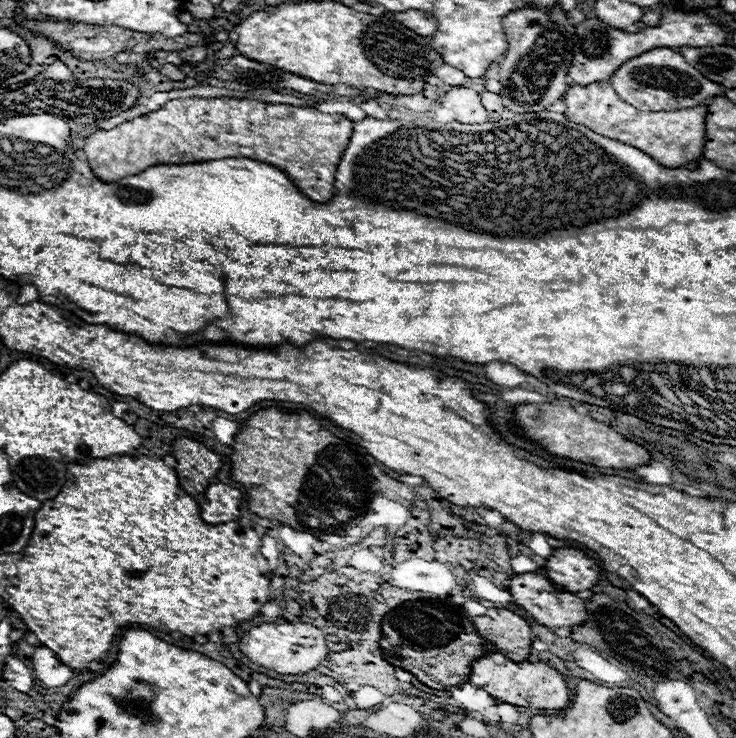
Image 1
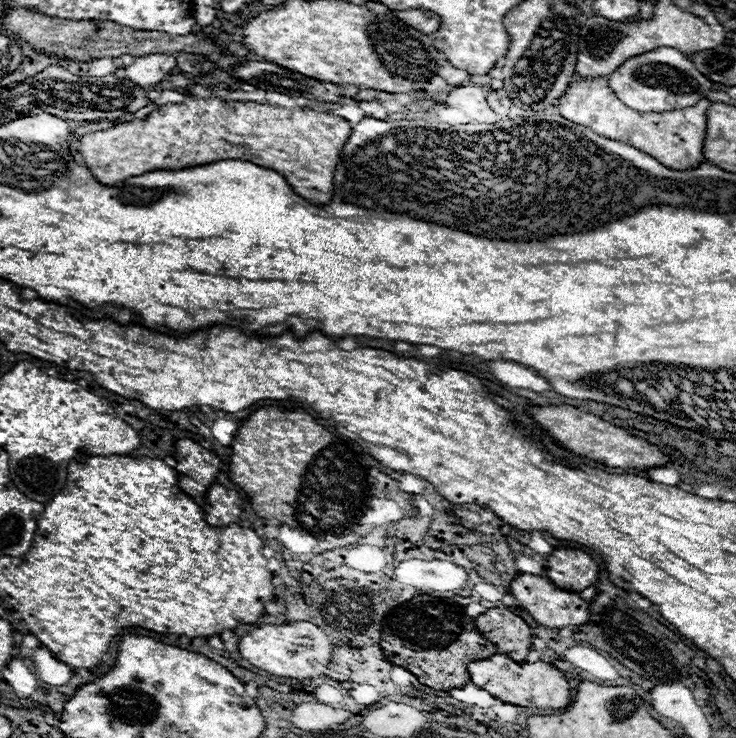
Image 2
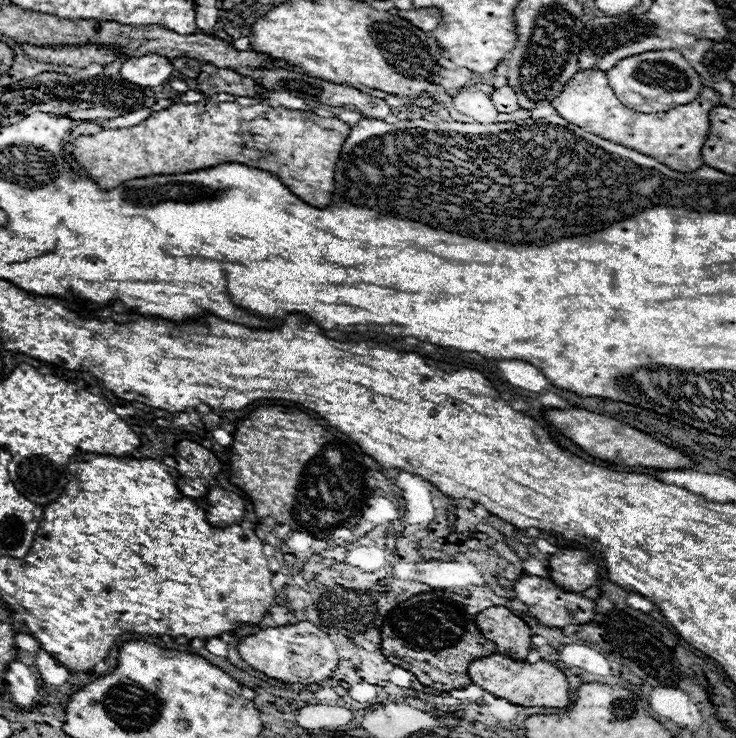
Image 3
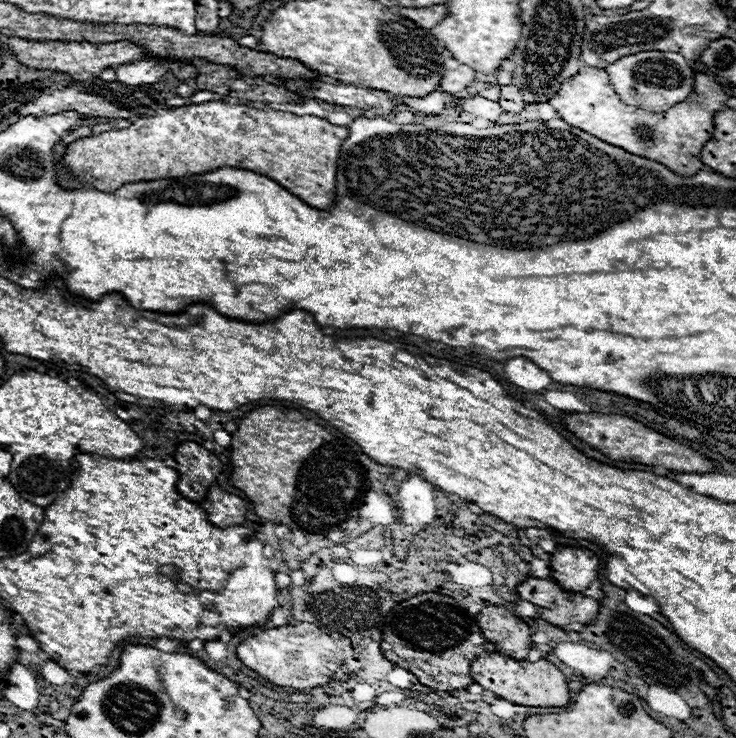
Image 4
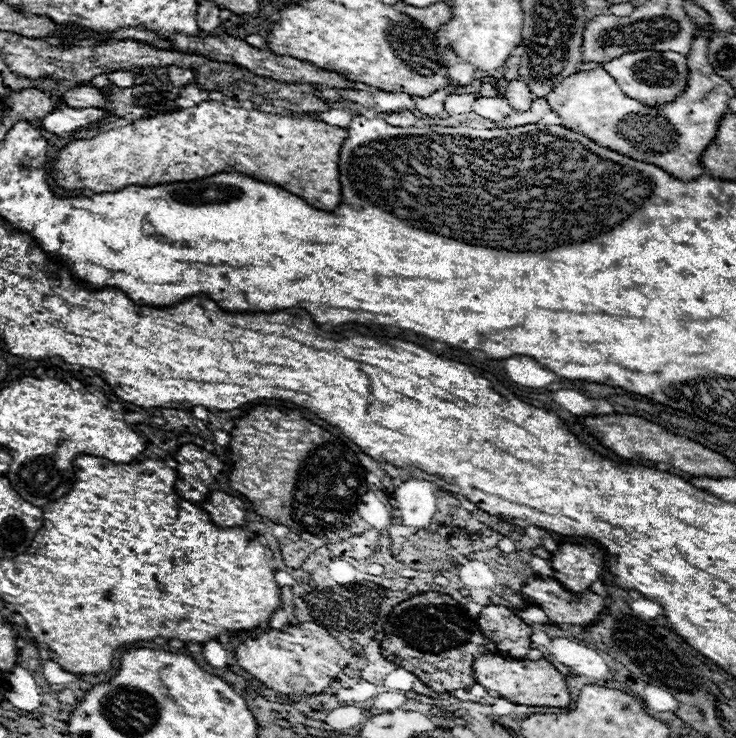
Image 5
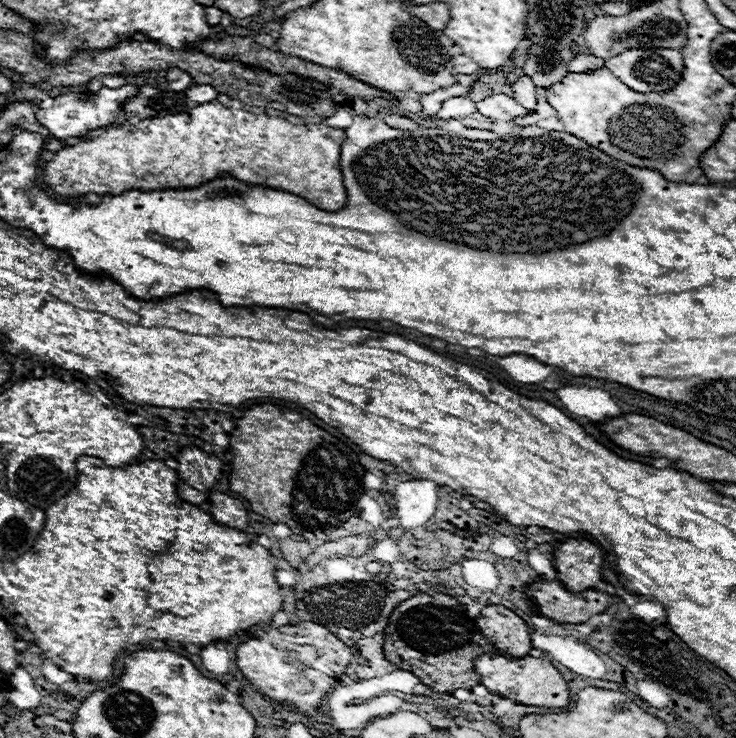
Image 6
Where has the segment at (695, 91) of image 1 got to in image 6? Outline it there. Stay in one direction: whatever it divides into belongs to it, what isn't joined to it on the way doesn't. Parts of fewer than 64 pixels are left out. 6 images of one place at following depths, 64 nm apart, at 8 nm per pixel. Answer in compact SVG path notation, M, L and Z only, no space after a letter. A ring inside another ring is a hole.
M648 48L648 50L628 50L622 52L614 58L604 60L606 68L620 80L624 82L630 90L634 92L668 92L672 90L684 72L684 58L678 50L670 50L670 48Z

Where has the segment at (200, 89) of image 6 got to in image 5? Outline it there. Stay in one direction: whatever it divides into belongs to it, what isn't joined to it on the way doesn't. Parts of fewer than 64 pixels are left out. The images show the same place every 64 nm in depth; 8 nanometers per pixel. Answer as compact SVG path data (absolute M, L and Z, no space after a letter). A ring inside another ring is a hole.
M192 84L182 86L182 88L178 90L178 94L180 94L182 100L194 102L194 104L198 104L198 102L202 102L202 100L208 100L208 90L200 90L200 88L192 86Z

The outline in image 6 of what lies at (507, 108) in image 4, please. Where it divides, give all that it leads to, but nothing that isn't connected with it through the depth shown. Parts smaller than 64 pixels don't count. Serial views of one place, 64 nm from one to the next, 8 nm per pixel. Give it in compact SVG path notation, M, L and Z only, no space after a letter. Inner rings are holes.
M520 76L514 84L510 84L512 86L512 90L514 90L514 94L512 94L512 98L520 104L520 106L524 106L524 108L528 108L528 110L532 110L534 106L536 106L536 86L532 84L532 82L528 82L526 80L526 76Z

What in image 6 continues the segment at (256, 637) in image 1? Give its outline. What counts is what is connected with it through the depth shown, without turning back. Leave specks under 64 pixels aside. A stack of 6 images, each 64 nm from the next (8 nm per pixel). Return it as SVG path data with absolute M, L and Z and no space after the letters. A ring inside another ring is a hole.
M316 622L270 628L262 638L252 638L238 646L236 662L242 674L272 702L288 704L298 712L318 712L320 700L350 664L350 648L328 628Z

